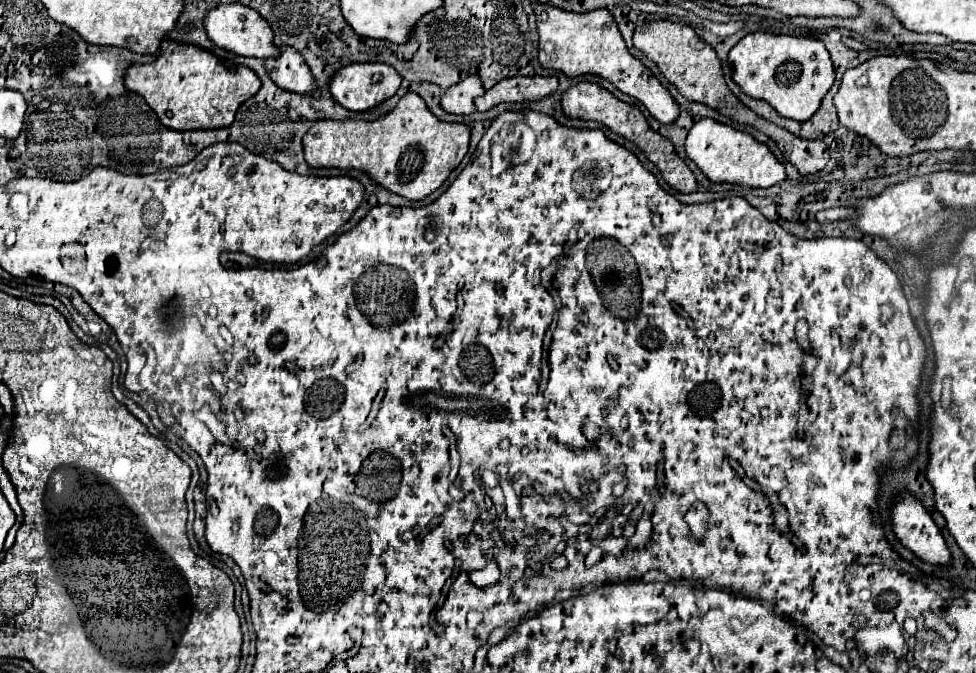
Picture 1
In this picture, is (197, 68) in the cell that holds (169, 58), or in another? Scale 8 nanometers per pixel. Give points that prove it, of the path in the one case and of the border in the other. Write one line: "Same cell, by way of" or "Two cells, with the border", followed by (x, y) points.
Same cell, by way of (182, 66)

